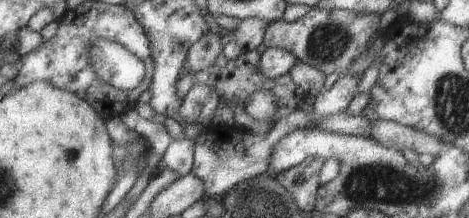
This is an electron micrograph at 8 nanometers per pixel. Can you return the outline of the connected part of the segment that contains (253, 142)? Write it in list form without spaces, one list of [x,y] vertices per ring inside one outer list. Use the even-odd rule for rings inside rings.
[[[257,90],[250,93],[250,97],[248,111],[251,113],[252,119],[265,119],[265,121],[268,119],[271,121],[271,127],[267,132],[254,134],[250,129],[235,124],[209,122],[194,139],[194,158],[190,172],[203,182],[205,196],[220,199],[230,187],[239,183],[239,180],[267,173],[274,144],[289,132],[315,128],[328,134],[367,136],[371,131],[370,120],[361,113],[351,115],[347,108],[324,116],[314,112],[313,109],[305,112],[299,108],[289,115],[277,117],[276,101],[271,90]]]

